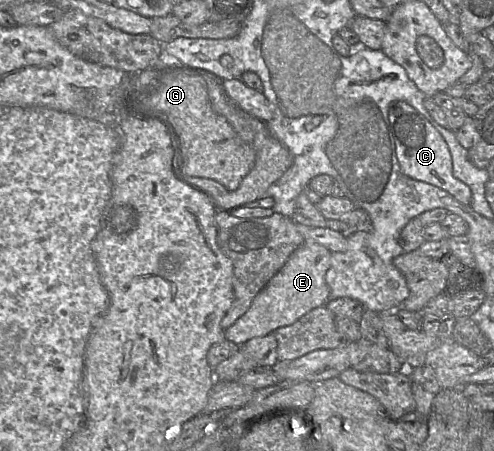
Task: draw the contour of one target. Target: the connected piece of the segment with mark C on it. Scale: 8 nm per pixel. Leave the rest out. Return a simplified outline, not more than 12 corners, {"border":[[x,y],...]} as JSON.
{"border":[[401,100],[389,105],[401,170],[470,206],[448,145]]}

